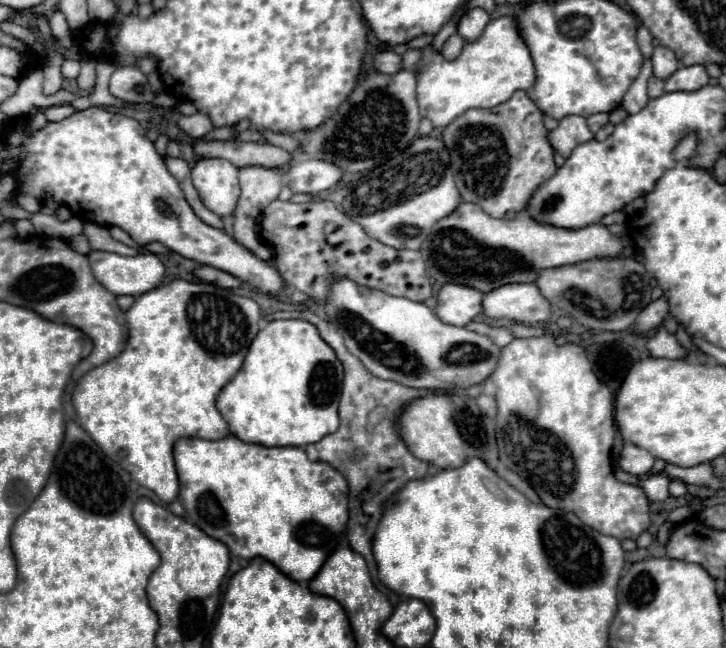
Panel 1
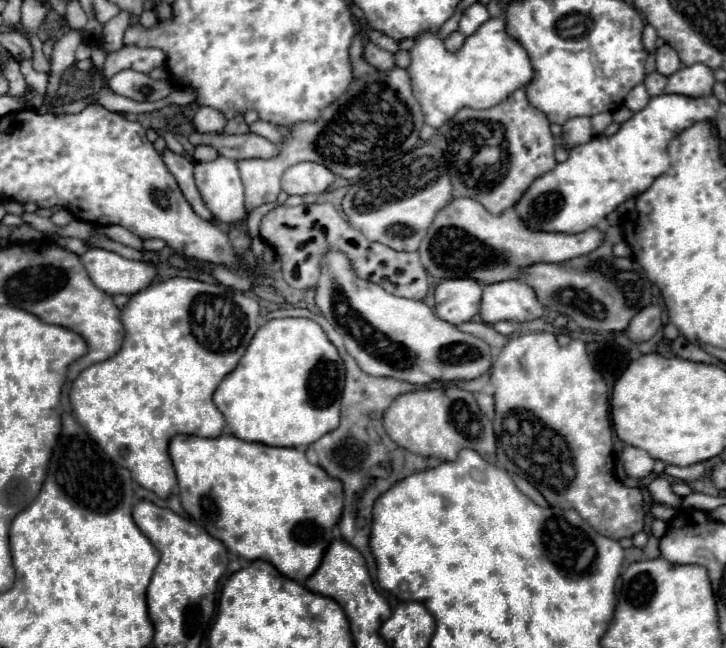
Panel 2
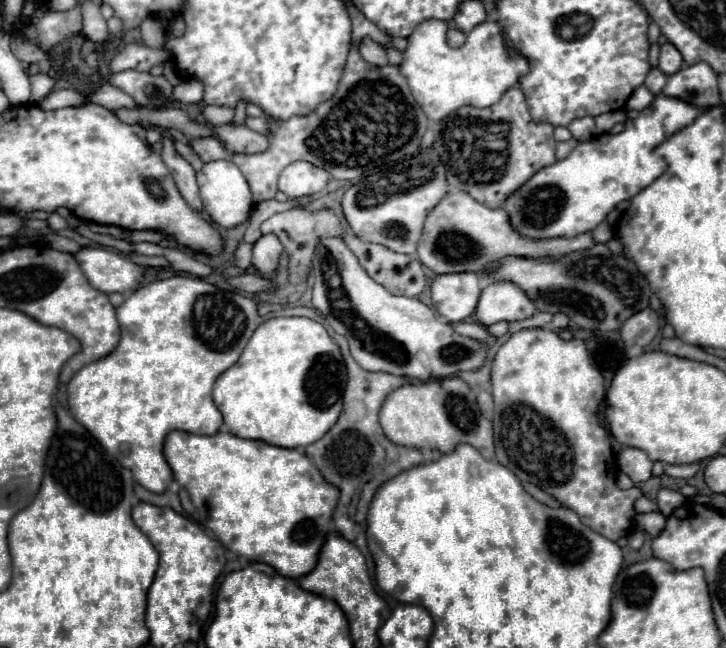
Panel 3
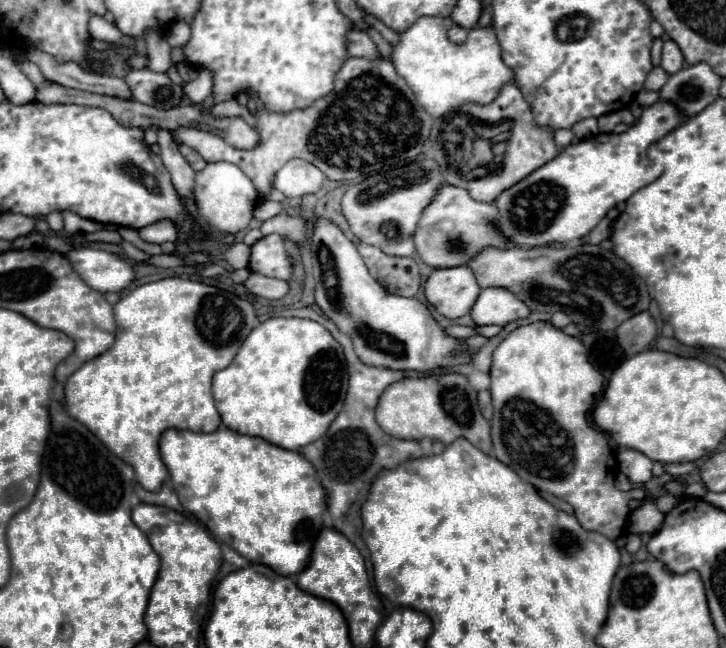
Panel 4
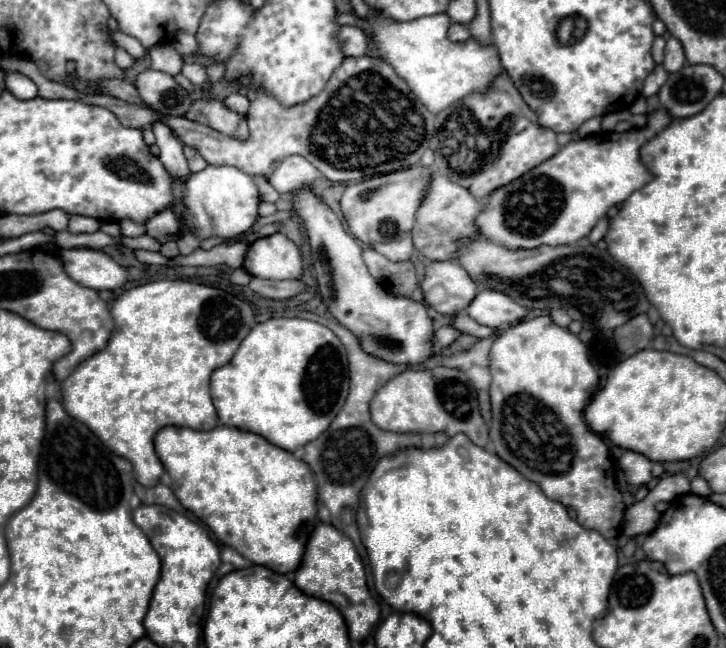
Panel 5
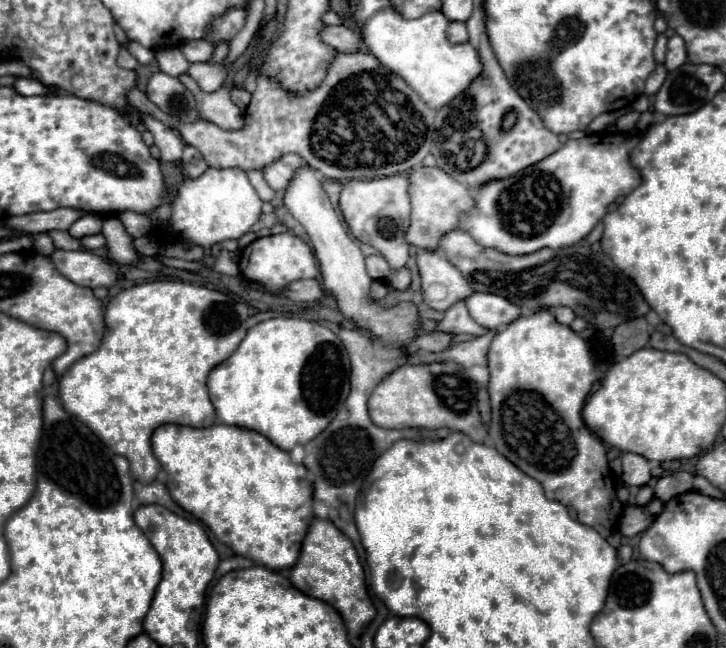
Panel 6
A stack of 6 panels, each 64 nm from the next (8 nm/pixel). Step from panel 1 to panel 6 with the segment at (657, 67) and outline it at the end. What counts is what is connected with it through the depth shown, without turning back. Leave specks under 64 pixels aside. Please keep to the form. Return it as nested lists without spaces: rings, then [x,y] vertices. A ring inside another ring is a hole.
[[[674,34],[668,40],[668,50],[666,50],[666,62],[664,62],[664,66],[666,66],[666,70],[672,72],[672,70],[680,68],[684,62],[686,62],[686,46],[684,46],[684,40]]]

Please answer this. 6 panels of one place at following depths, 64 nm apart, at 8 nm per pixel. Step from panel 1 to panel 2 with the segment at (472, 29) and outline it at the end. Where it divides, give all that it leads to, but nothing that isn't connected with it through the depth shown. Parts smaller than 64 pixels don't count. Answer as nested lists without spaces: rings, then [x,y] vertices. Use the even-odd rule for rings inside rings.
[[[472,4],[460,18],[460,26],[458,26],[458,32],[464,34],[464,36],[470,36],[474,34],[486,20],[488,20],[488,10],[482,6],[482,4]]]

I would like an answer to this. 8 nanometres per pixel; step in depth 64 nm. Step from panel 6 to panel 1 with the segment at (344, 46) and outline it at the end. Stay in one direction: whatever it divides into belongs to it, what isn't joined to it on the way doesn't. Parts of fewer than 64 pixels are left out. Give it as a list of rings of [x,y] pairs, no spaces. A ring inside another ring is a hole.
[[[378,52],[374,56],[374,66],[382,74],[396,74],[402,70],[402,56],[396,52]]]

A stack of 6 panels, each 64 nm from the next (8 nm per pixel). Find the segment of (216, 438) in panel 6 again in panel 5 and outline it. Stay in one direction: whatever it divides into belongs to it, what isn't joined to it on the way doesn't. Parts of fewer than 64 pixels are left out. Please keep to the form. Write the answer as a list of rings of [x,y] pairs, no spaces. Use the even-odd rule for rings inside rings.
[[[166,426],[156,434],[156,454],[172,478],[172,490],[180,504],[196,514],[222,544],[232,546],[250,562],[268,566],[278,574],[290,574],[300,566],[306,542],[318,520],[318,488],[312,468],[304,460],[270,444],[262,436],[228,426],[216,426],[210,432]]]

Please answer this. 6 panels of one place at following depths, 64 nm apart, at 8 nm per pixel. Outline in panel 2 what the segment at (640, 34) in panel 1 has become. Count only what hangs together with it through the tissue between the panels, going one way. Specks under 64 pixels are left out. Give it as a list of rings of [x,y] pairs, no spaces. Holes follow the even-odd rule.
[[[646,24],[642,34],[642,44],[644,44],[644,48],[646,48],[648,52],[654,52],[654,50],[656,50],[657,38],[656,30],[649,24]]]

